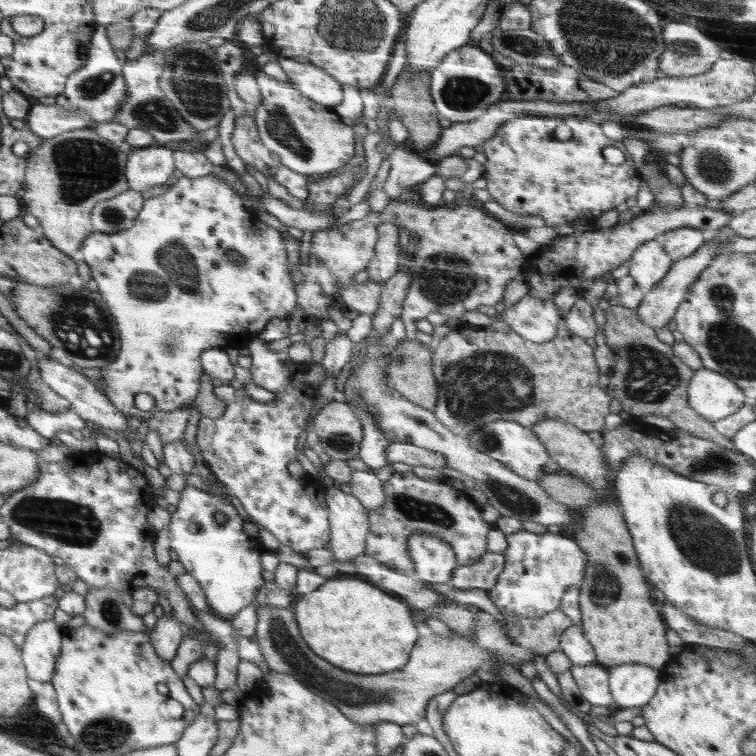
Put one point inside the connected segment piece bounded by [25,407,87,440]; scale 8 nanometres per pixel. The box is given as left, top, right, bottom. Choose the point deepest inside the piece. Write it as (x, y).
(47, 424)

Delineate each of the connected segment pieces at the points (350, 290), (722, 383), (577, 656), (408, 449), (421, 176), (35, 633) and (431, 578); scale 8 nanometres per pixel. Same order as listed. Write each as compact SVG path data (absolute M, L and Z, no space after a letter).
M368 280L364 284L348 284L340 290L340 297L348 308L374 318L380 306L382 290L382 283Z
M704 367L694 371L687 395L692 410L712 424L732 416L749 400L728 377Z
M572 626L560 635L558 650L564 652L573 665L586 666L597 663L595 650L581 627Z
M394 441L385 450L385 457L388 463L404 462L410 466L425 466L442 469L446 467L446 461L441 452L420 448L414 443Z
M397 147L388 156L383 151L382 157L389 160L391 164L388 178L384 182L384 192L390 200L396 200L405 188L428 180L437 169L435 163L423 159L415 152L408 152Z
M43 620L25 634L21 657L29 679L51 682L61 649L60 628L53 620Z
M418 533L407 538L407 551L415 573L426 583L449 583L456 570L452 547L440 537Z

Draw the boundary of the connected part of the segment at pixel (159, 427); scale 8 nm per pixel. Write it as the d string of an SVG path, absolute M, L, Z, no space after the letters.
M191 406L181 409L176 410L176 412L160 412L146 420L148 429L157 430L164 445L167 442L176 442L183 438Z

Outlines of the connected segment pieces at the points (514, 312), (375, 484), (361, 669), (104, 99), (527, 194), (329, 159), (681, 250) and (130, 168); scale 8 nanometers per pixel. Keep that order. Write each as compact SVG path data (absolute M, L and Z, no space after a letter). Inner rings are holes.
M527 295L506 309L498 319L517 332L522 339L532 343L553 340L562 325L553 299L540 300Z
M353 470L349 486L354 495L366 510L376 510L385 503L383 482L368 471Z
M344 574L330 578L314 592L295 598L293 603L300 636L312 648L312 652L350 672L377 675L398 670L408 662L411 650L419 639L416 624L410 615L410 605L358 578L346 578Z
M105 26L95 28L89 53L82 68L68 76L64 91L56 96L56 104L67 111L84 111L96 122L106 123L115 119L117 110L123 105L127 94L124 86L123 65L114 53Z
M512 118L482 144L487 158L483 165L490 198L510 212L541 216L546 225L569 224L579 218L594 226L604 211L636 197L640 188L641 177L630 156L618 165L604 159L602 150L608 145L614 146L614 140L604 136L600 124L586 118ZM560 124L572 130L572 137L566 142L554 136Z
M262 70L256 74L256 83L262 104L254 108L260 142L268 150L276 152L280 162L301 175L324 174L344 166L359 147L352 123L338 116L332 108L318 104L290 83L277 82Z
M690 227L675 228L662 234L662 244L668 256L677 261L690 256L704 243L705 235L700 229Z
M164 145L133 148L127 155L125 177L130 190L144 190L169 185L175 170L173 150Z

